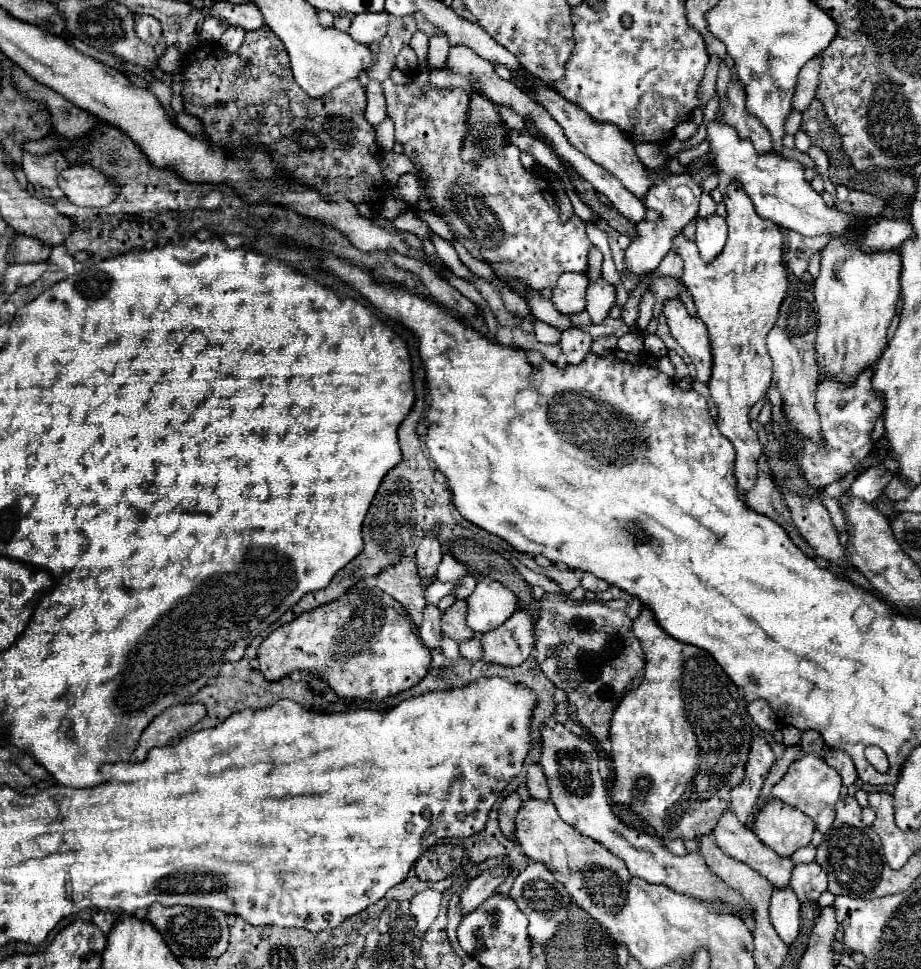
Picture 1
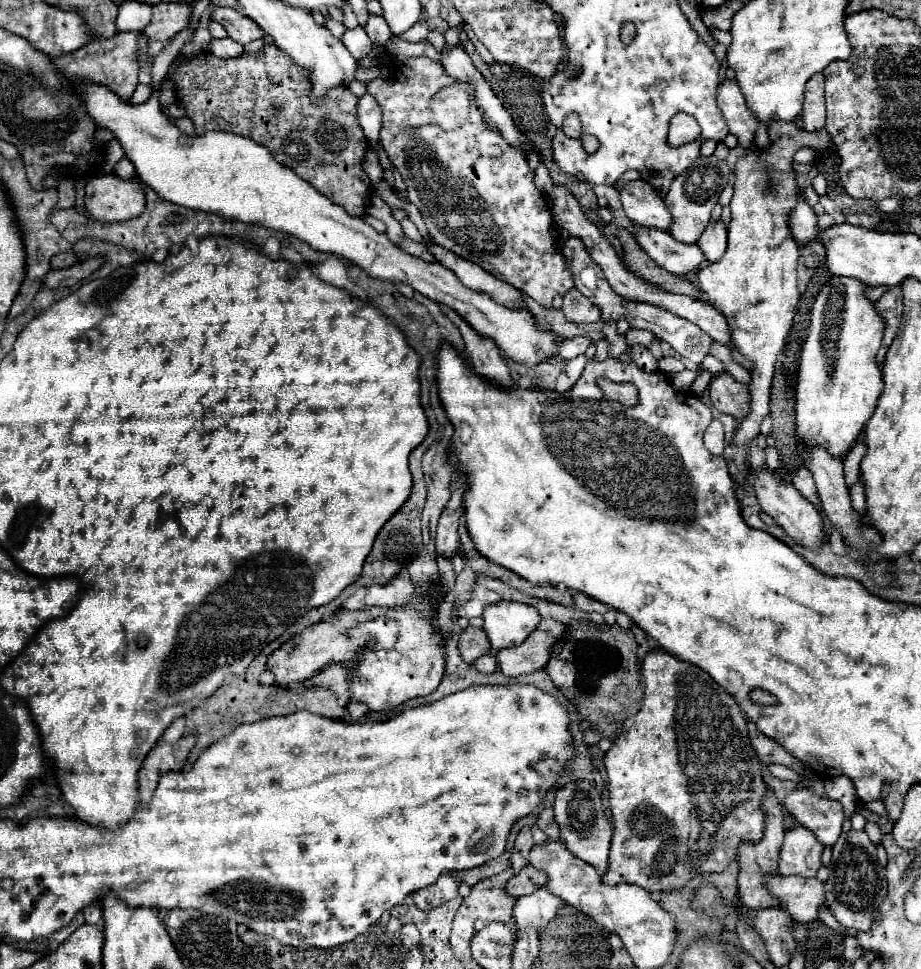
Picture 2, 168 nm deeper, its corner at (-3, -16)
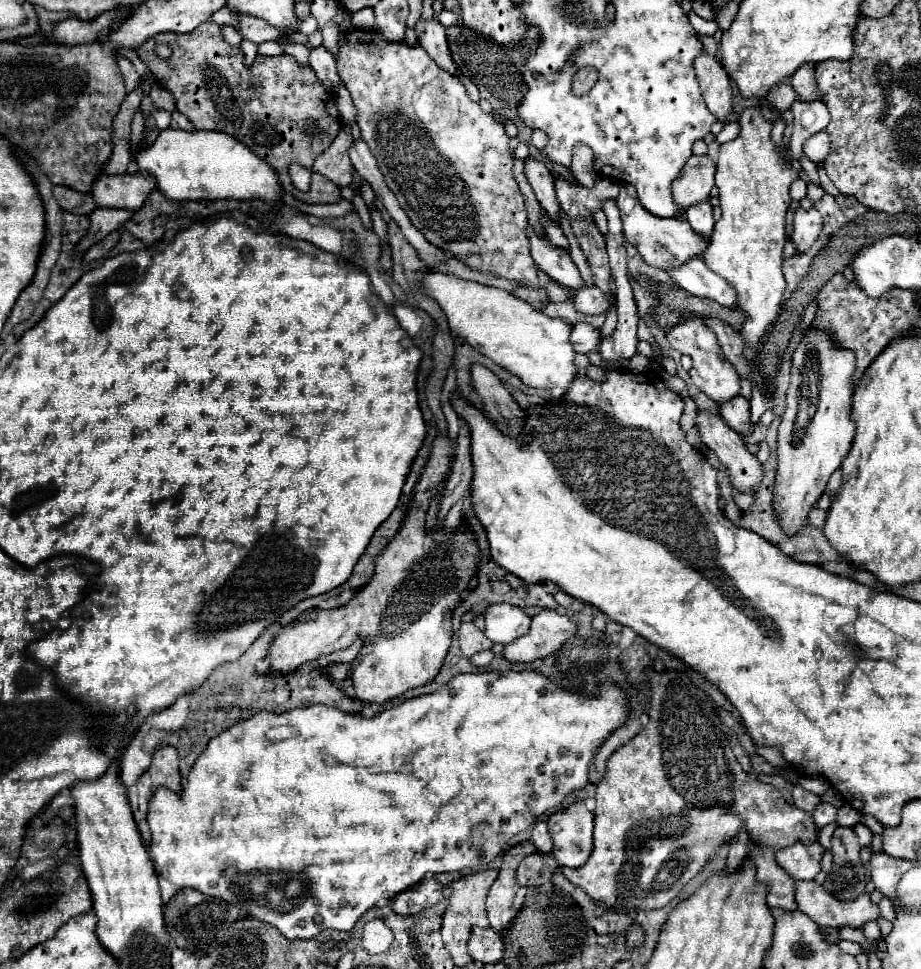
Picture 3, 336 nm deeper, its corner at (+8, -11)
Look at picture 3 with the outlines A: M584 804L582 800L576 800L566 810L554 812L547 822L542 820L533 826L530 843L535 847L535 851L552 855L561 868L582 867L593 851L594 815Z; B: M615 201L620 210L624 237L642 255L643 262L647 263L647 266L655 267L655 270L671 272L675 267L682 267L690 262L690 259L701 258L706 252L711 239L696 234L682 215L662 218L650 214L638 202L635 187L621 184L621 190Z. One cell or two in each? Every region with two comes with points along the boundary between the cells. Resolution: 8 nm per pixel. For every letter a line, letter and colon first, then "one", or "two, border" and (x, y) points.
A: two, border (547, 822), (546, 825), (552, 841), (549, 853)
B: one

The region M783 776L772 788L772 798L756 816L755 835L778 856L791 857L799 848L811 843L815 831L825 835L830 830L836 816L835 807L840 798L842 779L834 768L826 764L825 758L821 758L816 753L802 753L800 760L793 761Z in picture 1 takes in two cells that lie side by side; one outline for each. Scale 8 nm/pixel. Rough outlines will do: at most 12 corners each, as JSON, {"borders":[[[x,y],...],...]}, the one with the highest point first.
{"borders":[[[802,753],[772,788],[825,835],[836,816],[840,774]],[[778,799],[756,816],[755,835],[778,856],[811,843],[814,820]]]}

